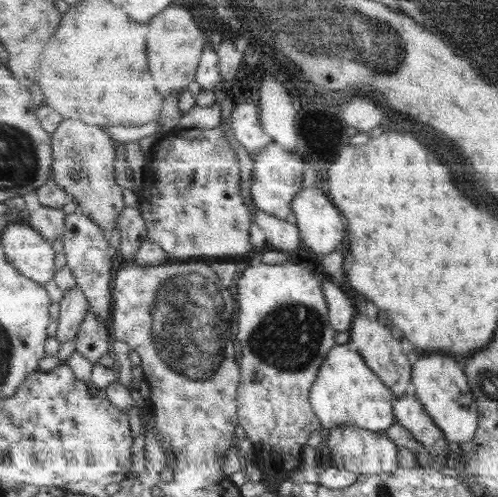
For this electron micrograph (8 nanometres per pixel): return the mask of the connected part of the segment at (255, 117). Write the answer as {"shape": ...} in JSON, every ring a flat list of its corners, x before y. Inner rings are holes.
{"shape":[[246,101,233,106,231,128,234,137,251,156,274,142,274,138,263,128,259,106]]}

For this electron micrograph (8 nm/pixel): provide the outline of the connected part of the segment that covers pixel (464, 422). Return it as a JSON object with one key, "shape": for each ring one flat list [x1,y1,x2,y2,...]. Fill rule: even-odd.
{"shape":[[447,353,421,354,421,358,415,361,412,384,419,401,425,405,431,419,443,429,448,442,459,445,475,437,479,428,478,402,464,367,459,366,458,357,447,356]]}

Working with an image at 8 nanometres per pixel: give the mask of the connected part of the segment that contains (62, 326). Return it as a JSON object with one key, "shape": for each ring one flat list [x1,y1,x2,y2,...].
{"shape":[[77,286,73,290,65,292,65,298,61,300,60,318,56,339,62,344,76,342,77,334,90,312,90,304,85,293]]}

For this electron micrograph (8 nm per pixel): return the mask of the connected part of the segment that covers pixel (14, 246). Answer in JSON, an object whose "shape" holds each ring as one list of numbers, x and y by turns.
{"shape":[[11,222,1,234,9,262,41,285,55,278,55,250,35,227]]}

